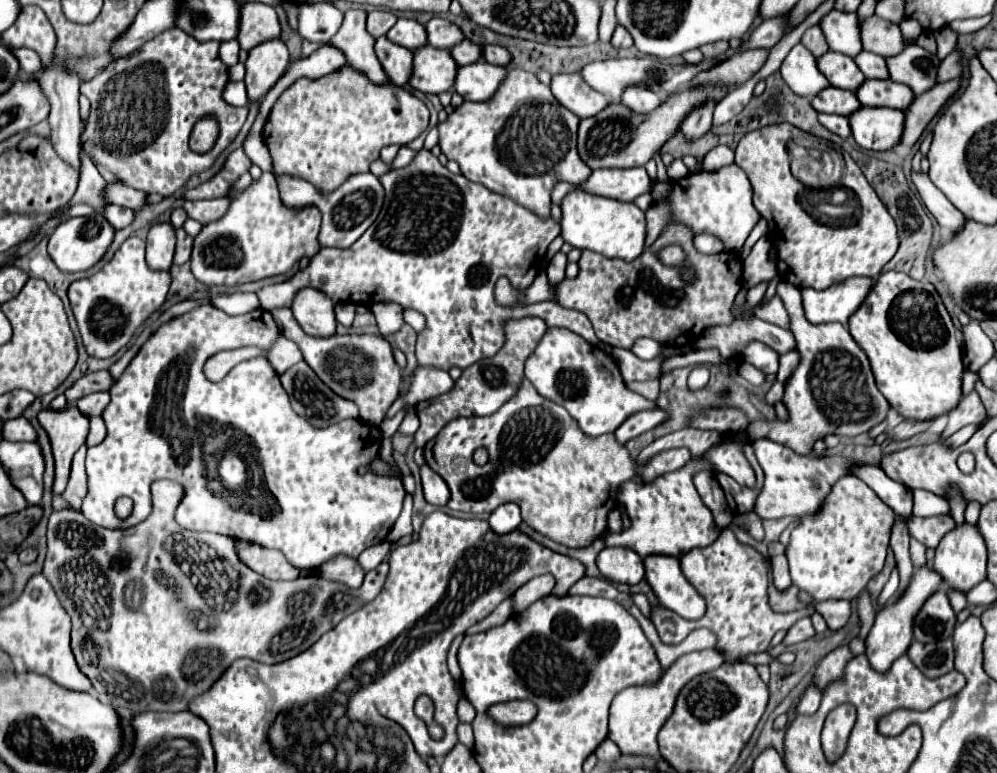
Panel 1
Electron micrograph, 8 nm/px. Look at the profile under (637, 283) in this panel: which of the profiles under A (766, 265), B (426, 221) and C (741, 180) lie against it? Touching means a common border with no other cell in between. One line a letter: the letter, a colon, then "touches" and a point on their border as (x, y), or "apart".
A: touches (741, 276)
B: touches (539, 302)
C: touches (666, 225)

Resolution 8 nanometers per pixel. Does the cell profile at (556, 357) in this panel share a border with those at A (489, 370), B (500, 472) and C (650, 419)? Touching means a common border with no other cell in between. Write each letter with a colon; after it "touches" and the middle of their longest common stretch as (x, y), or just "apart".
A: touches (532, 353)
B: touches (565, 409)
C: touches (632, 414)

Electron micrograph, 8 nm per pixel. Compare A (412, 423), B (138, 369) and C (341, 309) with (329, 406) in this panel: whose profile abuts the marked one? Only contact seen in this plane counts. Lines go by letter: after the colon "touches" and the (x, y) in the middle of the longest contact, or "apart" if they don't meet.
A: apart
B: touches (304, 417)
C: apart

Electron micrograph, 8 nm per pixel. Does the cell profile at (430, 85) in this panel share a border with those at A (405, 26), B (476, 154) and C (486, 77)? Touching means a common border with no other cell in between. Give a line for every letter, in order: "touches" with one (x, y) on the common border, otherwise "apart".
A: touches (419, 46)
B: apart
C: touches (454, 78)

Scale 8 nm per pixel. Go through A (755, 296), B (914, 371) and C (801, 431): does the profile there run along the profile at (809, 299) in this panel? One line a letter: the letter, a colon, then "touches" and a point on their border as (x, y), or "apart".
A: apart
B: touches (860, 303)
C: touches (812, 322)

